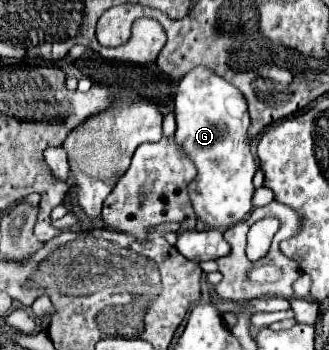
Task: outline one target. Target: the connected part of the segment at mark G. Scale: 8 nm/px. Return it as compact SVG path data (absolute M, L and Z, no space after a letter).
M198 67L178 83L174 117L174 139L184 147L198 169L194 183L188 185L188 195L198 219L210 229L240 223L252 211L252 177L256 173L256 163L246 143L250 117L244 95L224 77L214 75L206 67Z

